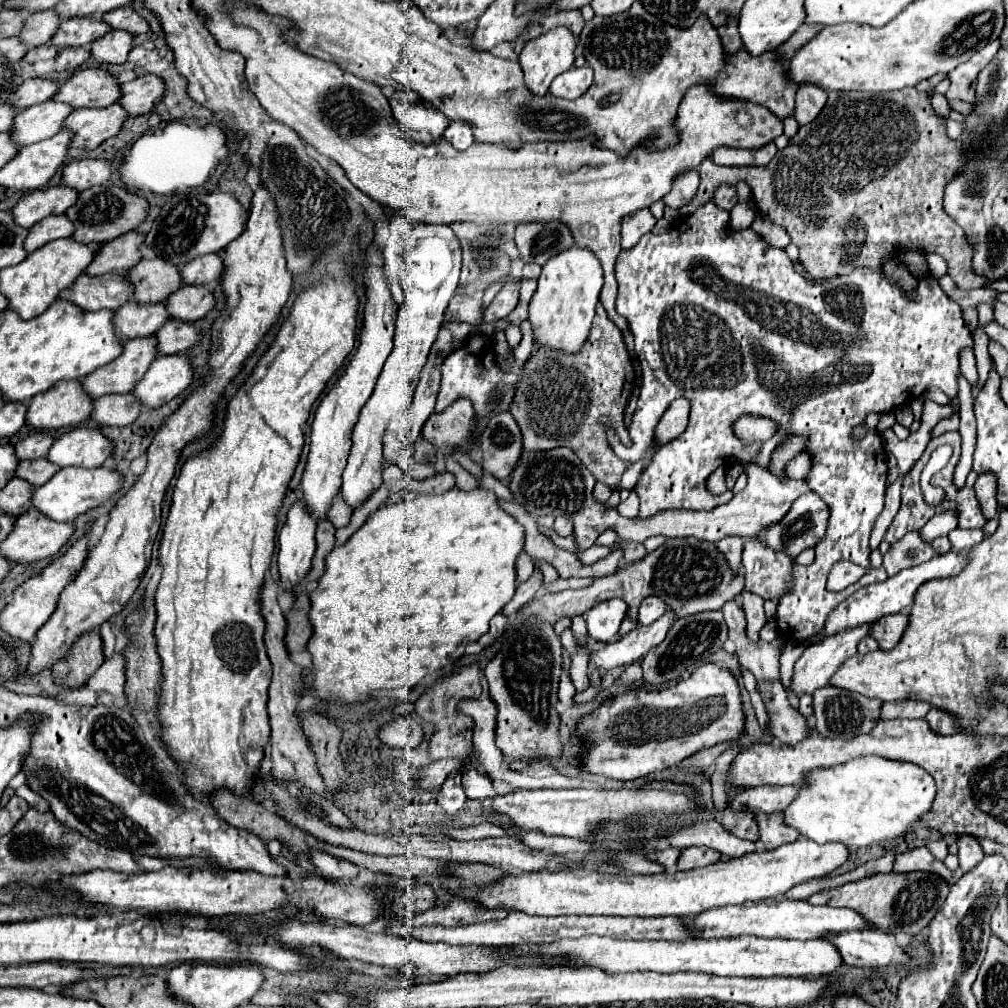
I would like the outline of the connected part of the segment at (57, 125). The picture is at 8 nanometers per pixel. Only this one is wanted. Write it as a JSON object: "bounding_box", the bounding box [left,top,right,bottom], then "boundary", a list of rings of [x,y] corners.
{"bounding_box":[11,101,73,147],"boundary":[[[45,101],[27,107],[17,113],[17,119],[13,119],[11,137],[15,143],[19,143],[19,147],[23,147],[25,143],[37,143],[49,139],[61,131],[61,125],[71,111],[73,109],[69,105],[55,101]]]}

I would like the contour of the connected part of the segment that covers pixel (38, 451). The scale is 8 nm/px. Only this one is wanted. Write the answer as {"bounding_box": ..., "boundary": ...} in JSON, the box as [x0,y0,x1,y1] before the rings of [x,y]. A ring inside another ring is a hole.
{"bounding_box":[15,433,53,461],"boundary":[[[35,433],[15,445],[15,455],[19,461],[41,459],[47,455],[51,445],[53,445],[53,437],[49,433]]]}

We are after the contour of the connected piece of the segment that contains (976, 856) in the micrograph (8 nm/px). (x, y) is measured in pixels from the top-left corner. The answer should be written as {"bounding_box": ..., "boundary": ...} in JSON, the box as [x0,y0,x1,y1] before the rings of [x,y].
{"bounding_box":[957,835,985,871],"boundary":[[[959,835],[957,847],[959,847],[957,857],[959,857],[959,867],[961,867],[961,871],[973,869],[973,867],[983,859],[983,855],[985,855],[975,835]]]}

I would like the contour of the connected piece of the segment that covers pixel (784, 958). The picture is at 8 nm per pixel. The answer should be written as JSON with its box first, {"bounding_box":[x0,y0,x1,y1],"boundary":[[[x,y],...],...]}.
{"bounding_box":[517,935,843,977],"boundary":[[[597,935],[581,939],[561,939],[551,945],[519,945],[517,953],[541,953],[541,955],[569,955],[575,967],[595,965],[607,973],[629,971],[699,971],[713,975],[735,977],[807,977],[829,975],[843,965],[841,953],[833,943],[825,939],[815,941],[787,941],[787,939],[763,939],[763,937],[733,937],[733,939],[689,939],[689,941],[621,941],[605,939]]]}

